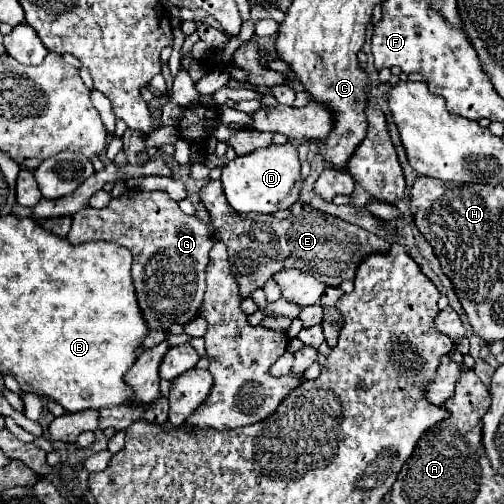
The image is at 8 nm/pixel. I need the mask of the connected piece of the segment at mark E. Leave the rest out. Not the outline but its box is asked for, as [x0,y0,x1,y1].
[199,180,391,298]

